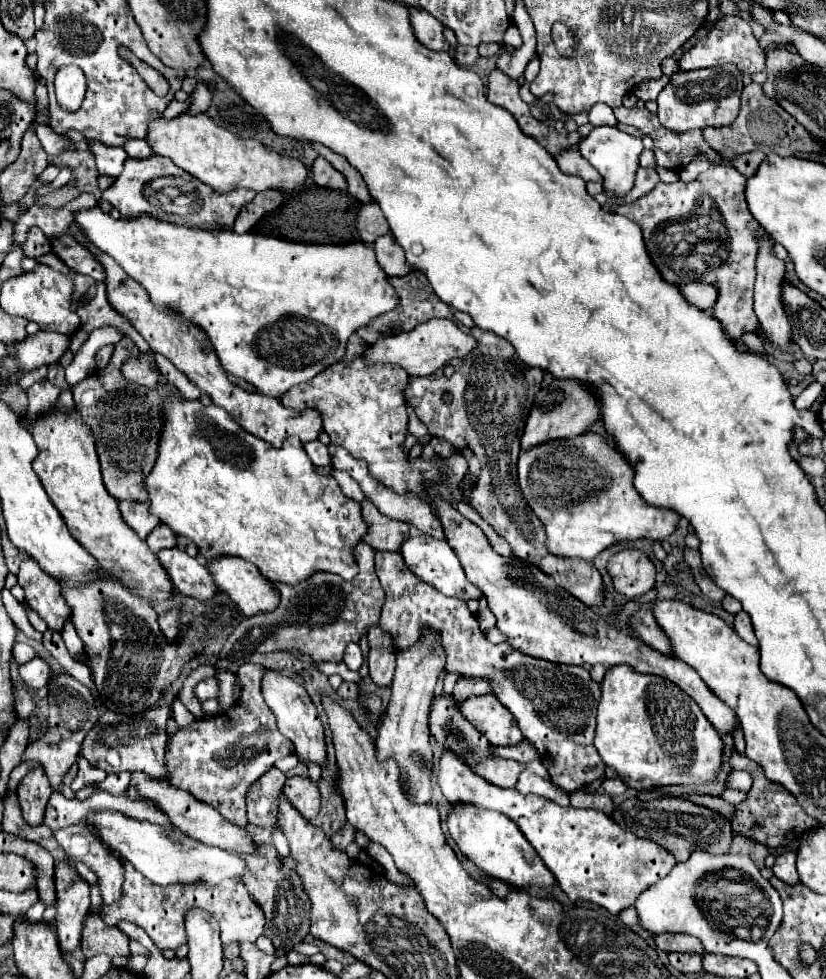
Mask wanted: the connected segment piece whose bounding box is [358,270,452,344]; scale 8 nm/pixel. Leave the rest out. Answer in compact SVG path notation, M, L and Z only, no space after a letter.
M410 270L410 274L406 276L400 276L400 278L390 278L390 284L394 286L398 298L400 298L400 306L396 306L394 310L374 318L368 326L360 328L360 336L368 342L368 344L374 344L376 342L376 336L382 336L388 332L388 328L394 328L394 326L402 326L406 330L412 330L414 326L418 326L422 320L432 320L432 318L452 318L452 312L448 308L448 304L444 304L442 300L438 300L438 296L434 296L434 290L430 288L430 282L426 280L426 274L424 272L418 272L418 270Z

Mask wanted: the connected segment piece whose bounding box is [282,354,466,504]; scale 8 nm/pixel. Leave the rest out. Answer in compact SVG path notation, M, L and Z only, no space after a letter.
M360 354L350 364L336 362L310 382L292 386L282 396L282 404L294 410L316 408L322 414L324 432L330 436L332 444L346 448L354 458L366 460L370 472L398 494L414 492L428 500L426 482L434 482L448 502L456 504L458 500L466 500L460 490L450 492L446 488L432 462L422 458L408 460L408 456L404 456L400 444L408 434L408 414L404 404L406 380L406 372L402 372L396 364L366 364L364 354Z

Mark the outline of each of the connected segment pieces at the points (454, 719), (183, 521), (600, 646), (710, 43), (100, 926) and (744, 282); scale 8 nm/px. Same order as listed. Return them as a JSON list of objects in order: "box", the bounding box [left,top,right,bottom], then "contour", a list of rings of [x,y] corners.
[{"box":[430,696,548,788],"contour":[[[444,696],[440,698],[434,708],[432,708],[432,714],[430,714],[430,732],[436,736],[436,740],[440,744],[446,744],[448,748],[454,750],[456,756],[464,756],[468,760],[468,766],[480,774],[484,780],[500,786],[500,788],[514,788],[516,782],[518,782],[518,776],[522,770],[530,770],[538,776],[542,776],[544,780],[548,780],[548,772],[546,772],[546,766],[536,760],[536,762],[530,762],[530,764],[518,764],[514,760],[504,760],[504,758],[498,758],[498,756],[492,756],[488,752],[490,748],[490,742],[486,740],[486,736],[482,736],[482,732],[478,732],[458,710],[456,702],[452,700],[452,696]]]},{"box":[144,396,368,584],"contour":[[[168,396],[162,400],[160,410],[164,416],[164,430],[158,446],[158,460],[144,480],[150,512],[180,536],[190,538],[200,548],[198,560],[222,554],[240,556],[256,564],[268,580],[286,584],[298,584],[316,570],[334,572],[344,580],[356,576],[358,566],[352,552],[368,532],[362,508],[342,494],[332,476],[316,474],[304,444],[296,436],[286,438],[280,448],[274,448],[246,432],[226,410],[204,406],[200,400]]]},{"box":[434,500,738,736],"contour":[[[434,500],[434,510],[442,522],[444,538],[456,552],[466,572],[466,578],[484,592],[492,614],[498,620],[496,626],[502,634],[508,636],[510,646],[518,648],[524,654],[560,664],[604,664],[608,668],[626,664],[636,672],[662,676],[694,698],[694,702],[700,706],[700,710],[706,714],[706,718],[712,722],[720,736],[732,736],[732,732],[738,726],[736,712],[722,704],[722,700],[718,700],[718,696],[714,696],[714,692],[706,688],[704,680],[700,680],[694,668],[690,668],[678,658],[664,656],[662,652],[632,638],[624,630],[616,630],[608,624],[604,616],[594,614],[578,598],[564,592],[562,588],[554,588],[558,584],[534,564],[516,560],[516,556],[504,558],[496,554],[490,542],[486,542],[484,532],[468,518],[464,518],[456,508],[450,508],[446,500]]]},{"box":[678,18,764,74],"contour":[[[738,18],[736,26],[722,26],[724,20],[716,20],[714,26],[708,28],[708,34],[704,38],[700,38],[688,52],[684,52],[678,60],[680,70],[698,70],[698,68],[710,68],[710,66],[724,66],[724,64],[734,64],[738,66],[740,72],[748,72],[748,74],[756,74],[762,72],[764,68],[764,48],[760,48],[758,40],[752,34],[750,22]]]},{"box":[82,914,130,958],"contour":[[[90,914],[88,920],[84,922],[82,930],[82,952],[86,958],[92,958],[96,954],[106,954],[110,958],[116,956],[130,956],[128,948],[130,938],[116,926],[108,926],[100,914]]]},{"box":[616,162,764,340],"contour":[[[722,162],[710,166],[694,182],[660,182],[632,204],[616,208],[618,214],[642,228],[648,254],[664,280],[680,286],[686,282],[708,282],[718,286],[720,296],[714,306],[714,316],[734,340],[740,340],[744,330],[756,330],[758,326],[752,310],[752,290],[758,244],[764,236],[764,228],[750,216],[744,188],[746,176],[730,162]]]}]

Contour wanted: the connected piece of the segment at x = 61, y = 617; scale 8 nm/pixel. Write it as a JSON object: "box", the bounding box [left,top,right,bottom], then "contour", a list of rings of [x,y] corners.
{"box":[18,558,72,630],"contour":[[[30,558],[22,560],[20,564],[18,584],[26,592],[28,606],[40,614],[48,628],[62,630],[64,620],[70,616],[72,610],[62,596],[60,584],[52,580],[46,572],[42,572],[42,568],[38,568],[38,562]]]}

